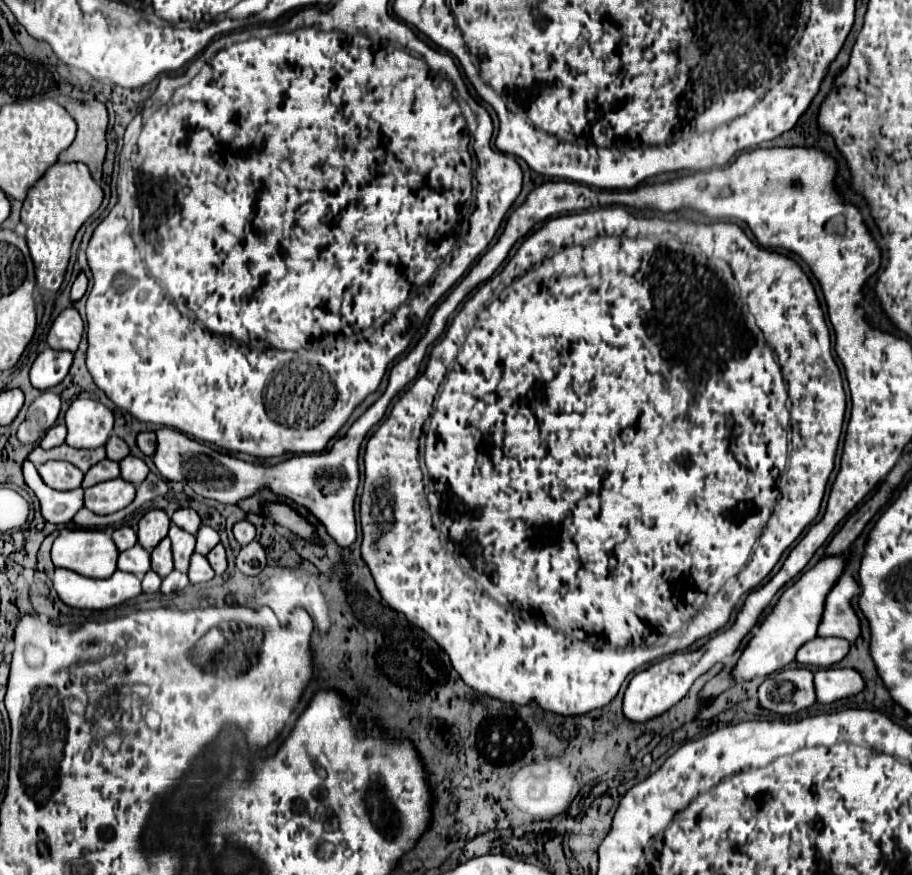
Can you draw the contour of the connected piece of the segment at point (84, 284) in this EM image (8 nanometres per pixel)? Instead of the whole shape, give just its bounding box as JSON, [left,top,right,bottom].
[70,272,88,304]

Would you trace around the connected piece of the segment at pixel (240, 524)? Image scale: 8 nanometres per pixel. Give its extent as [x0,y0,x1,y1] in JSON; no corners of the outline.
[232,520,256,546]

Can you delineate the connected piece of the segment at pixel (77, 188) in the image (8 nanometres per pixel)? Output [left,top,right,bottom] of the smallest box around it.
[22,162,104,292]

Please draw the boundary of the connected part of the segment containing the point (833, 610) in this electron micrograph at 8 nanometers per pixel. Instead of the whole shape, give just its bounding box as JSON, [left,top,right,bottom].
[818,574,860,642]

